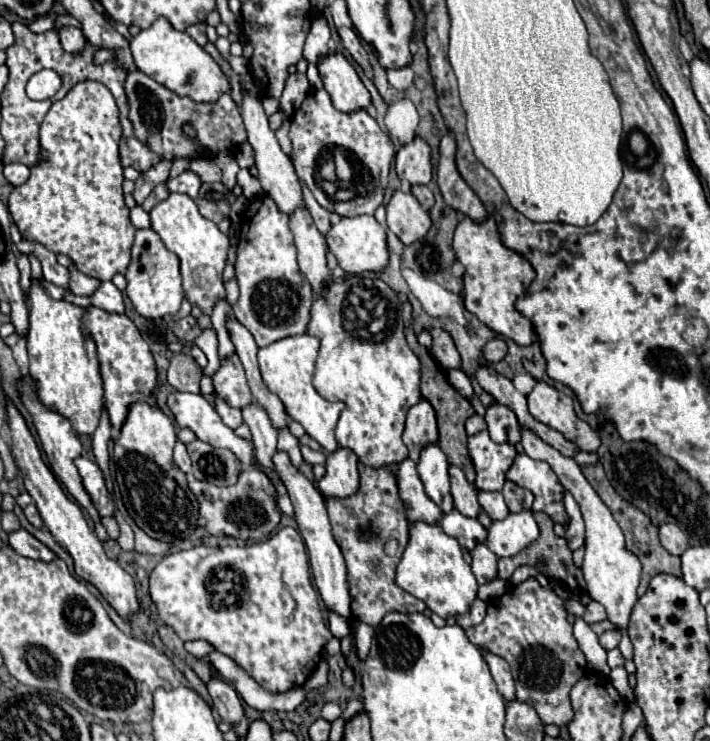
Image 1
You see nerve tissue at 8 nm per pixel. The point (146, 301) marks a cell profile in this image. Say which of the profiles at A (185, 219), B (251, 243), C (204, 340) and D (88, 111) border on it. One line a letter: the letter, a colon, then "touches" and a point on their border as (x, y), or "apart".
A: touches (175, 255)
B: apart
C: apart
D: touches (130, 251)

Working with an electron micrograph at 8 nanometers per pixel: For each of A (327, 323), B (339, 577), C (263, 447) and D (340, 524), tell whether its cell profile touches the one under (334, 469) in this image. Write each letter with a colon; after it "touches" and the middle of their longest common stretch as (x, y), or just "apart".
A: touches (352, 450)
B: touches (319, 492)
C: apart
D: touches (356, 486)

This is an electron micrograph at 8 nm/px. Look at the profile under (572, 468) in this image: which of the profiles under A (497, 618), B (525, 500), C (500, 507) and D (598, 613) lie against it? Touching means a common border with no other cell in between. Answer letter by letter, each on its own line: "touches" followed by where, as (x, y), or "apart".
A: apart
B: apart
C: apart
D: touches (601, 605)

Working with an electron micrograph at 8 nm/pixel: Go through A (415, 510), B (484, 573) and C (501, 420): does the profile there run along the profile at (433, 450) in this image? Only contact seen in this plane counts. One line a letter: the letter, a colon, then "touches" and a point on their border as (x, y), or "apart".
A: touches (425, 490)
B: apart
C: apart

